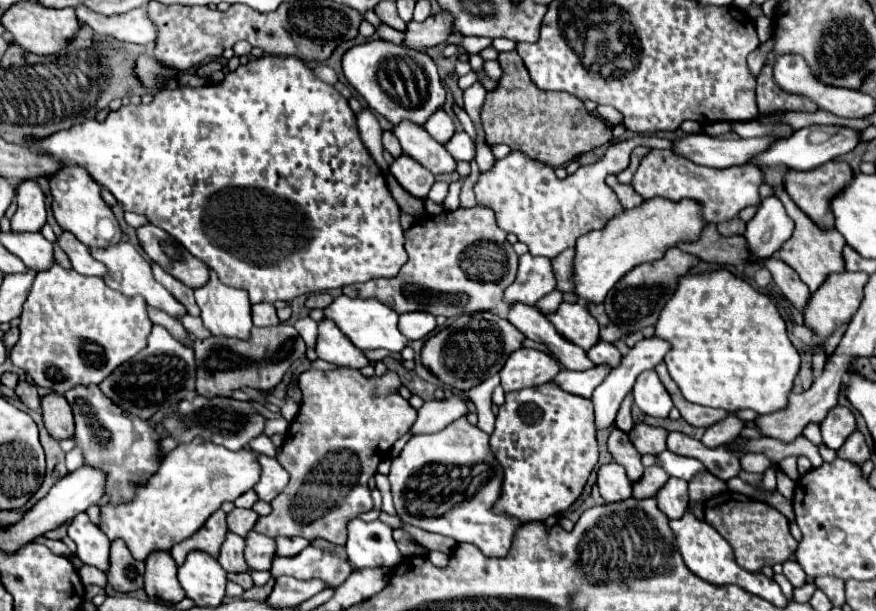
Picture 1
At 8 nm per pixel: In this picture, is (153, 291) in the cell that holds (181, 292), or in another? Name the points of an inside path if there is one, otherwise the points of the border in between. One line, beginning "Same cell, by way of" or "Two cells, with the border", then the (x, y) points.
Two cells, with the border (151, 262), (155, 280), (165, 286), (183, 306), (186, 306), (188, 313)

